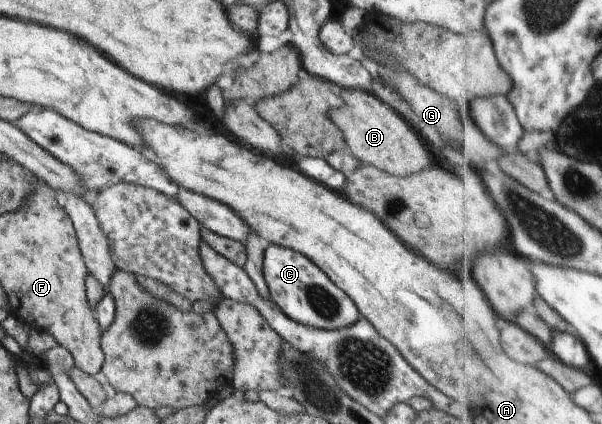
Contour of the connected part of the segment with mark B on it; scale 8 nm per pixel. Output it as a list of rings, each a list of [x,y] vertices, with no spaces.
[[[340,88],[340,107],[328,111],[328,119],[340,130],[348,151],[359,162],[370,164],[394,176],[412,175],[422,167],[432,166],[431,154],[423,140],[388,104],[372,93]]]

